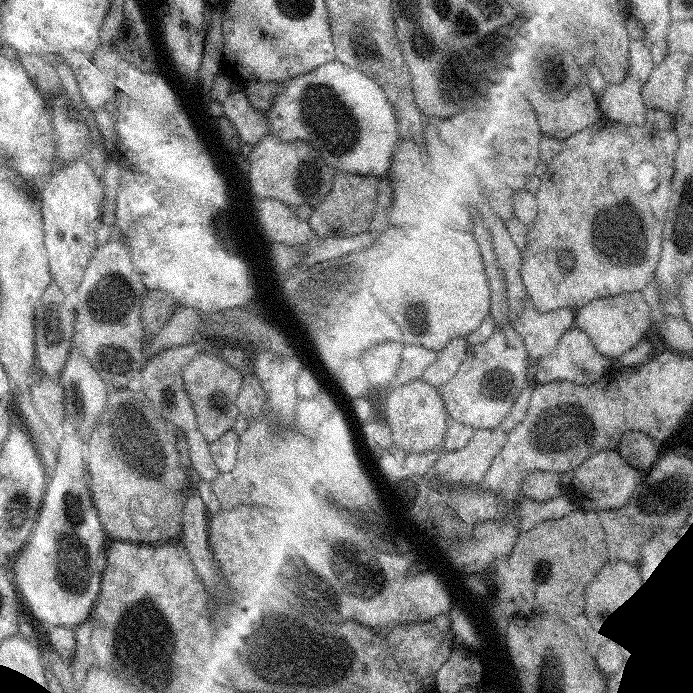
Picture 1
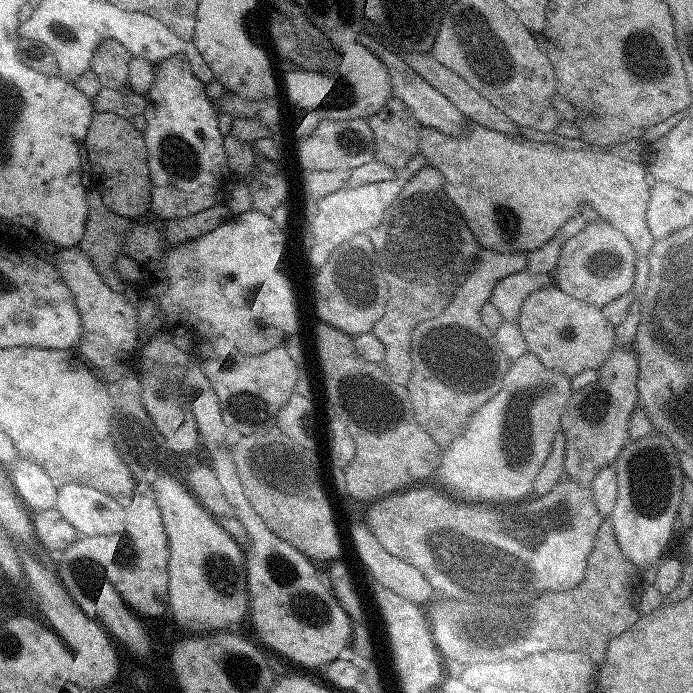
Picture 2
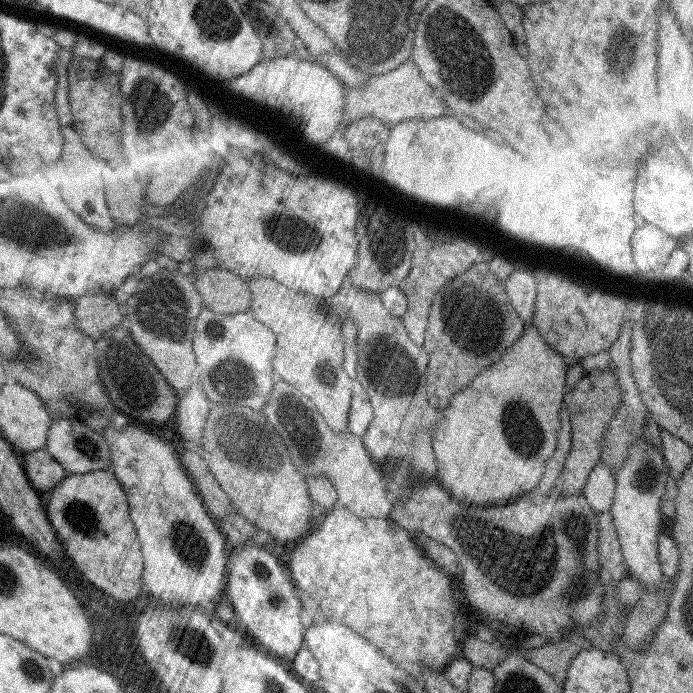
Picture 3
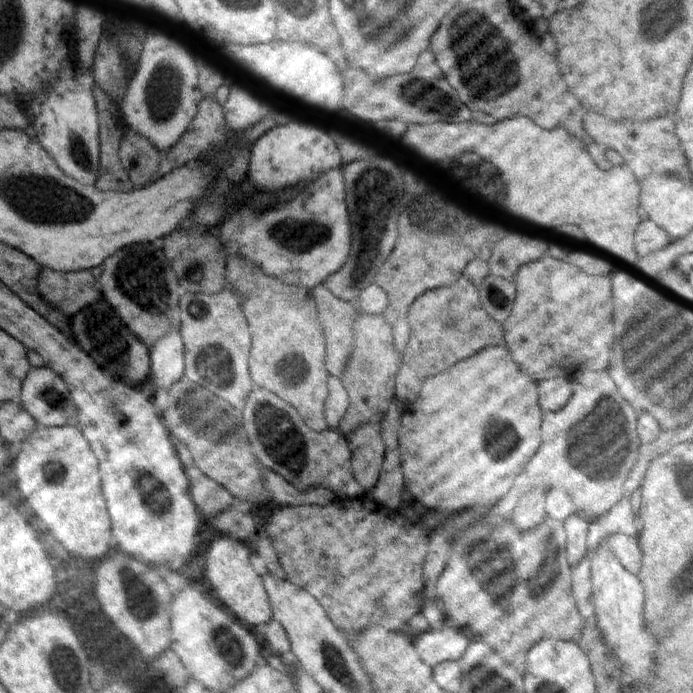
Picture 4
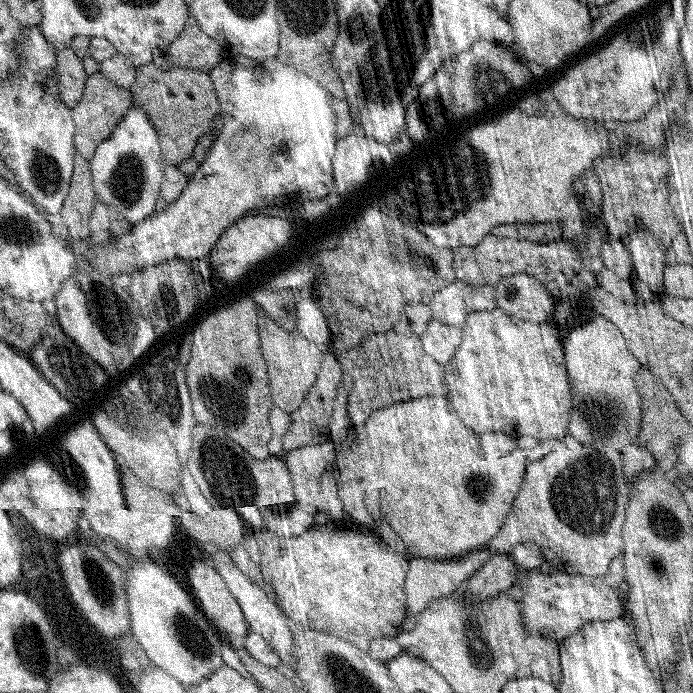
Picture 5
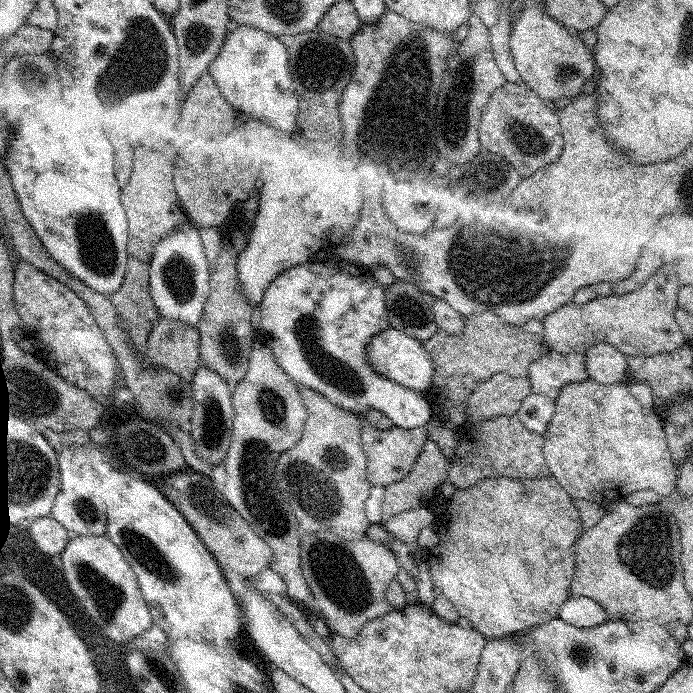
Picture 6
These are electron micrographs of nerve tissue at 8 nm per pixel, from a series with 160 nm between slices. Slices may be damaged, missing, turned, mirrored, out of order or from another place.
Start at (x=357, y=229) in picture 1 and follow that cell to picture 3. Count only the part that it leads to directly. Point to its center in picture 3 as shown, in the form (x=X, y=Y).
(x=369, y=140)

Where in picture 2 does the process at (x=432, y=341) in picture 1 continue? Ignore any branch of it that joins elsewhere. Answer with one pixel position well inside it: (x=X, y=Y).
(x=517, y=193)

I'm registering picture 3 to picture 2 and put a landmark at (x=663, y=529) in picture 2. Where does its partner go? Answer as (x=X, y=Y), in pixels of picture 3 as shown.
(x=663, y=510)

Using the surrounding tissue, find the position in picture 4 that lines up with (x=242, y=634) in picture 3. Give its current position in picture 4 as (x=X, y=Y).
(x=211, y=606)

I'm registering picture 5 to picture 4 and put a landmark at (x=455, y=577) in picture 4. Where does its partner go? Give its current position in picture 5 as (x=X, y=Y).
(x=436, y=613)

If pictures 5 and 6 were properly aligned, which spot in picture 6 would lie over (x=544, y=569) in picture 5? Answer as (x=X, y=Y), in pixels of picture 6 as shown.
(x=613, y=624)

